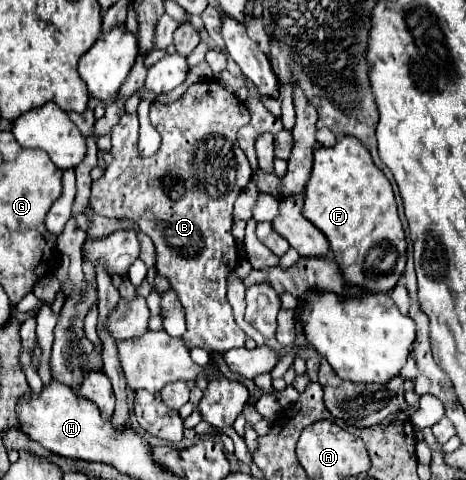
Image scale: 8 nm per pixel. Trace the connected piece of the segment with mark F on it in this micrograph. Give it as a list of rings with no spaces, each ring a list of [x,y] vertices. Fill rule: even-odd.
[[[341,137],[333,147],[315,151],[313,171],[305,185],[303,215],[327,237],[349,287],[359,287],[363,293],[387,293],[397,285],[405,271],[407,241],[391,183],[375,167],[361,141]],[[351,249],[355,253],[353,261],[347,259]]]

